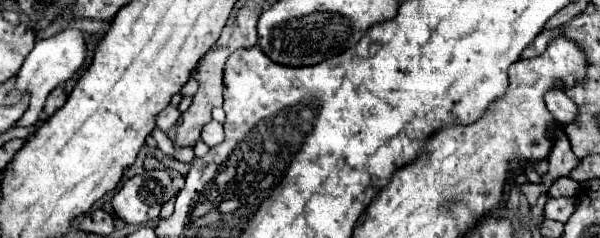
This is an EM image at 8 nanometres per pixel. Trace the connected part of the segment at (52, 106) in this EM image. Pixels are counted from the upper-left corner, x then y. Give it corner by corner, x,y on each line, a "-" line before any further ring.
62,86
54,88
54,92
50,92
50,96
48,96
46,104
44,104
44,114
46,114
46,116
52,116
64,102
66,102
66,92
64,92
64,88
62,88

